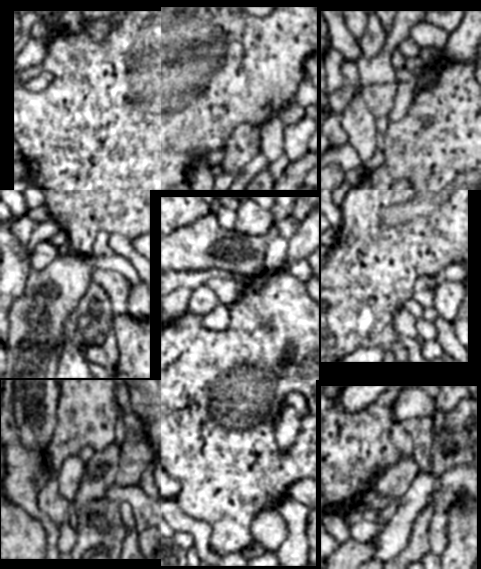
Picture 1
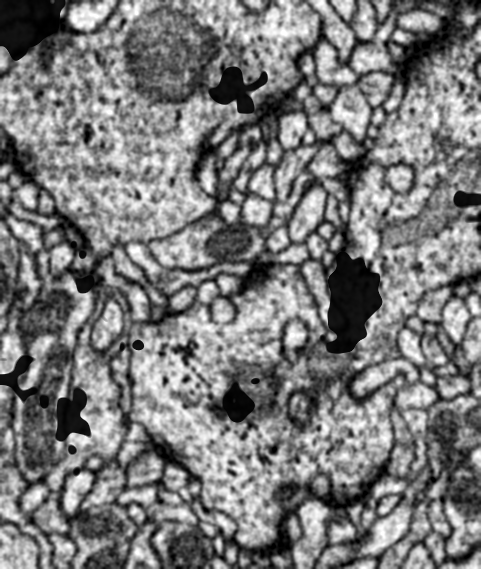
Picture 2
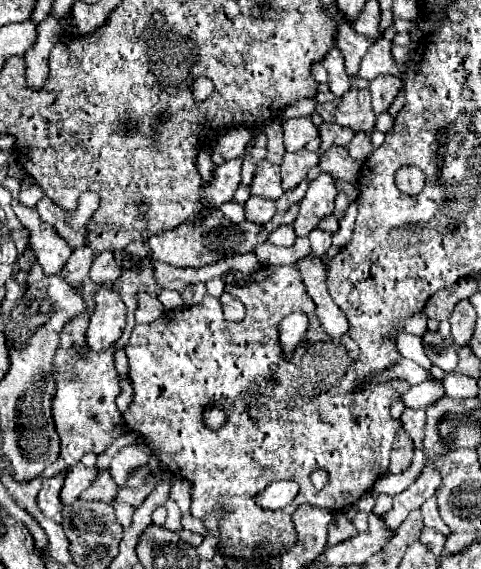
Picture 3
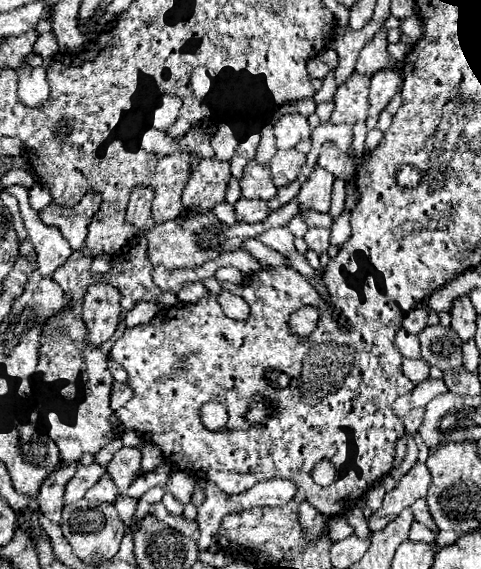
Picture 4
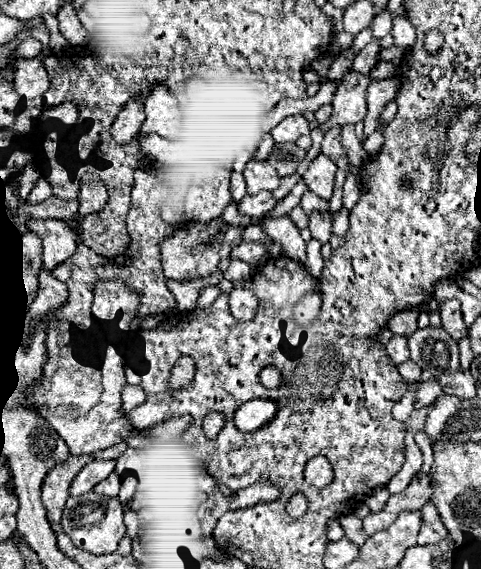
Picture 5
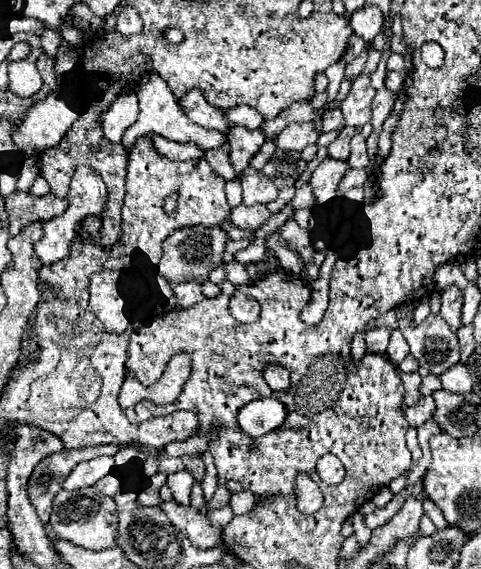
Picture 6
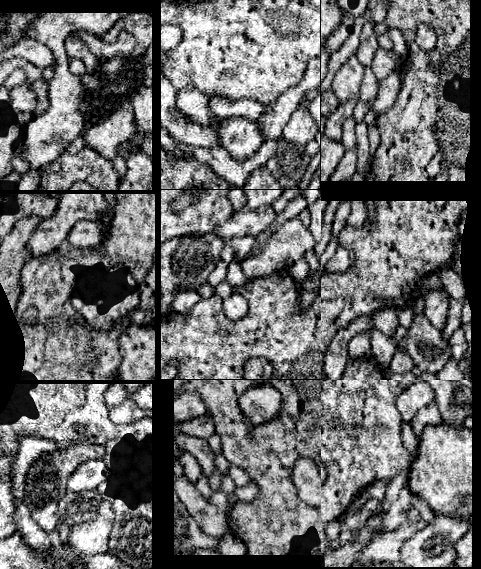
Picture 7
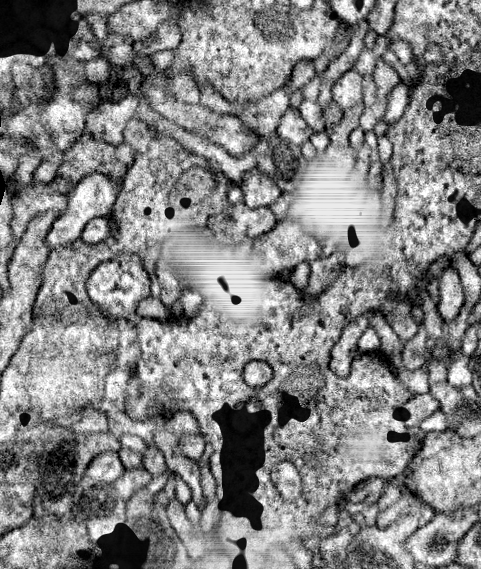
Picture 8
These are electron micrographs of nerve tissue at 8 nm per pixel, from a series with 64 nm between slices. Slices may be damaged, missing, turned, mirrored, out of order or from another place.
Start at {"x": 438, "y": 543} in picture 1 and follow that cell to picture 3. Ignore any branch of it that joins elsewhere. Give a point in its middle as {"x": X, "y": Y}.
{"x": 431, "y": 516}

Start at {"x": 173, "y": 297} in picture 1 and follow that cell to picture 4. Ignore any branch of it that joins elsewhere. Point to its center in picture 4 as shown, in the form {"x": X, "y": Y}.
{"x": 192, "y": 292}

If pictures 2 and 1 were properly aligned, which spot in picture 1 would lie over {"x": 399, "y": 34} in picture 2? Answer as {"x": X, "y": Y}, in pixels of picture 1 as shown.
{"x": 403, "y": 45}

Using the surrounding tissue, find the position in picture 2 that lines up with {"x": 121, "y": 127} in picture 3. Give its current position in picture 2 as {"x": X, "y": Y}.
{"x": 124, "y": 129}

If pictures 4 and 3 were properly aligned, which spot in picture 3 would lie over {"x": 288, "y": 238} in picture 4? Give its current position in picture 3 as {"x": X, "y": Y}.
{"x": 291, "y": 236}

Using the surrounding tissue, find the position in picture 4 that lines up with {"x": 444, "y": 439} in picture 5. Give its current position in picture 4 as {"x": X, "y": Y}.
{"x": 442, "y": 433}

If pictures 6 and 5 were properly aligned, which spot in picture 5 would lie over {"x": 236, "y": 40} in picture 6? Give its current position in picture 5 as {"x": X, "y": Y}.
{"x": 229, "y": 39}

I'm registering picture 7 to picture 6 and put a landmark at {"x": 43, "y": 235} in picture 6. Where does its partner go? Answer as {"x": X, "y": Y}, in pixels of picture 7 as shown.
{"x": 36, "y": 235}

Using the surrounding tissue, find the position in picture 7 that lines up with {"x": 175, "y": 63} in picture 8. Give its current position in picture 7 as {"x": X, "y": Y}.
{"x": 174, "y": 63}

